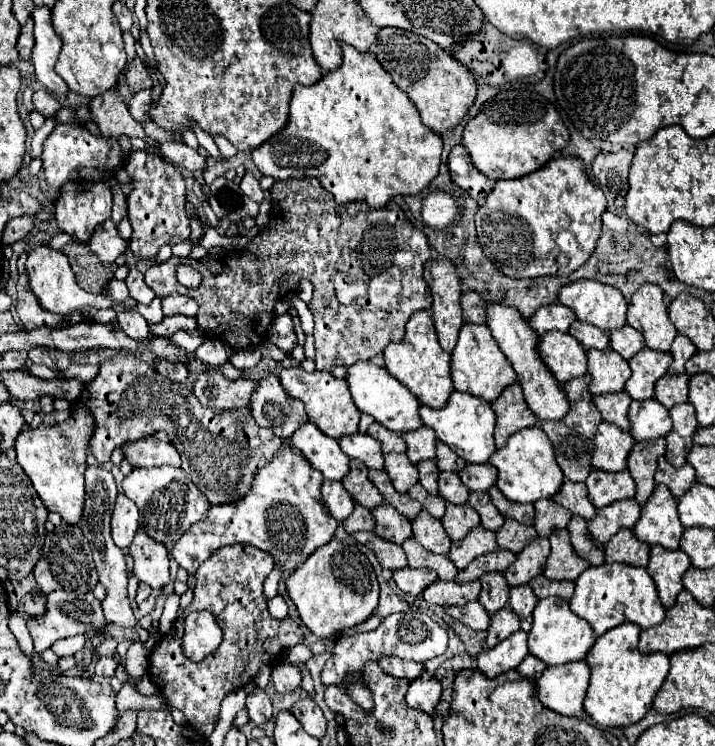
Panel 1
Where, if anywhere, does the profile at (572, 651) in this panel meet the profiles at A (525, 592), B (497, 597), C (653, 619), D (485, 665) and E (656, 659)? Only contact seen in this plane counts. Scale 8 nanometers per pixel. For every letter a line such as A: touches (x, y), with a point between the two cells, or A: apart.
A: touches (531, 617)
B: apart
C: touches (582, 618)
D: touches (527, 650)
E: touches (590, 648)

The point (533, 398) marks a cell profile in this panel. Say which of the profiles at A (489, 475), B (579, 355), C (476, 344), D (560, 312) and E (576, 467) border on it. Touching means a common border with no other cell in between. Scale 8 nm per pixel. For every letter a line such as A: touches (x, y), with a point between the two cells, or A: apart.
A: apart
B: touches (545, 364)
C: touches (501, 351)
D: touches (532, 328)
E: touches (550, 419)

